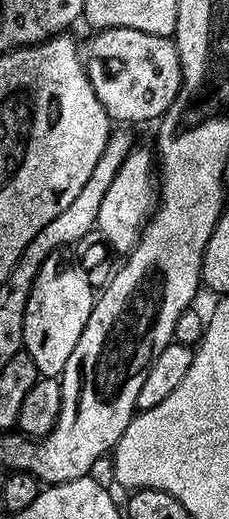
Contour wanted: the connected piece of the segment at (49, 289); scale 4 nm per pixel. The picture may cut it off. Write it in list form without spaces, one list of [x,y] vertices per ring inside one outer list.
[[[59,253],[50,255],[36,273],[24,317],[23,349],[34,360],[40,375],[46,378],[59,378],[64,373],[66,360],[70,360],[70,352],[74,352],[86,320],[90,320],[94,301],[94,282],[87,269],[60,257]]]

